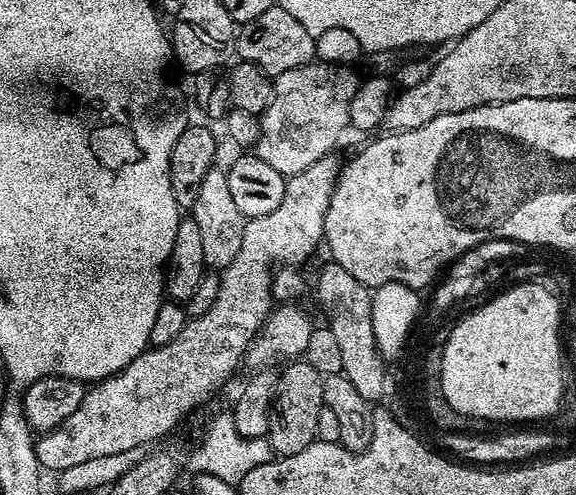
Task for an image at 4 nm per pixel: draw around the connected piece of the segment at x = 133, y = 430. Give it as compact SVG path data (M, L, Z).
M326 155L319 159L315 159L309 167L304 168L303 171L299 171L295 176L288 178L285 182L283 199L280 200L279 207L275 207L275 211L271 211L267 215L259 215L258 217L251 217L246 220L245 226L243 227L239 251L235 257L231 259L231 263L220 270L217 283L217 298L215 299L215 303L211 303L211 307L207 307L207 311L203 311L203 315L199 315L198 317L190 316L188 320L186 320L183 329L175 335L175 339L171 339L169 343L163 343L162 345L153 345L146 349L145 352L138 355L127 367L123 367L119 370L115 376L106 377L105 380L96 382L96 384L86 392L83 403L79 403L79 407L75 407L75 412L72 413L72 415L67 415L67 419L63 419L63 423L59 427L55 427L49 433L42 433L36 438L35 461L37 457L38 463L36 462L36 464L40 466L42 470L44 470L43 468L53 469L52 472L54 474L59 474L67 467L75 467L75 463L87 463L87 459L99 459L102 455L117 455L123 451L138 449L145 446L144 444L147 441L155 441L159 437L165 437L189 412L192 411L192 409L199 408L204 401L209 400L215 393L219 392L220 389L224 387L225 380L236 371L241 361L243 363L246 360L250 345L252 345L253 340L257 338L257 334L261 332L261 329L265 325L265 320L269 318L270 313L272 313L275 308L275 300L273 301L273 296L275 296L273 274L275 270L283 265L300 266L302 264L301 261L307 260L308 257L316 251L317 245L319 249L319 246L322 244L325 236L327 207L331 203L331 195L337 186L337 177L340 175L343 168L342 162L340 160L337 162L334 157L333 155Z

